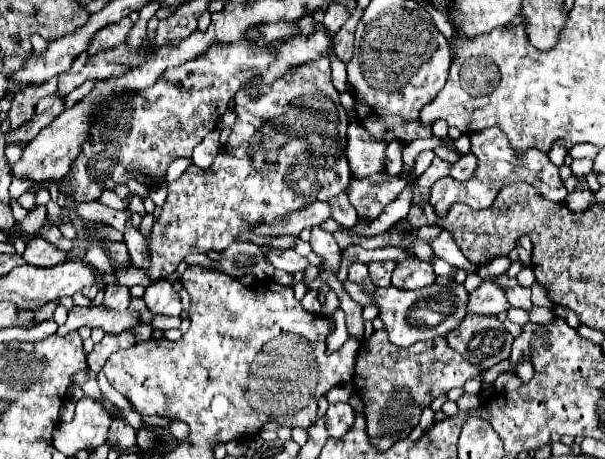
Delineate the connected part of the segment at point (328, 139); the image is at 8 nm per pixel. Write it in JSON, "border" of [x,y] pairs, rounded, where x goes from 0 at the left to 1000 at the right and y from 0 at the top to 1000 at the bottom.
{"border":[[[544,129],[494,142],[458,172],[451,185],[428,185],[398,194],[388,211],[392,268],[379,294],[372,320],[352,346],[345,368],[332,368],[322,355],[286,399],[279,399],[279,429],[266,451],[253,503],[240,516],[246,534],[250,573],[240,586],[250,612],[276,608],[316,551],[349,551],[375,542],[395,512],[412,508],[412,495],[425,486],[451,490],[474,464],[494,460],[521,438],[544,438],[570,416],[580,368],[570,342],[574,316],[574,242],[560,220],[560,198],[547,181]]]}

